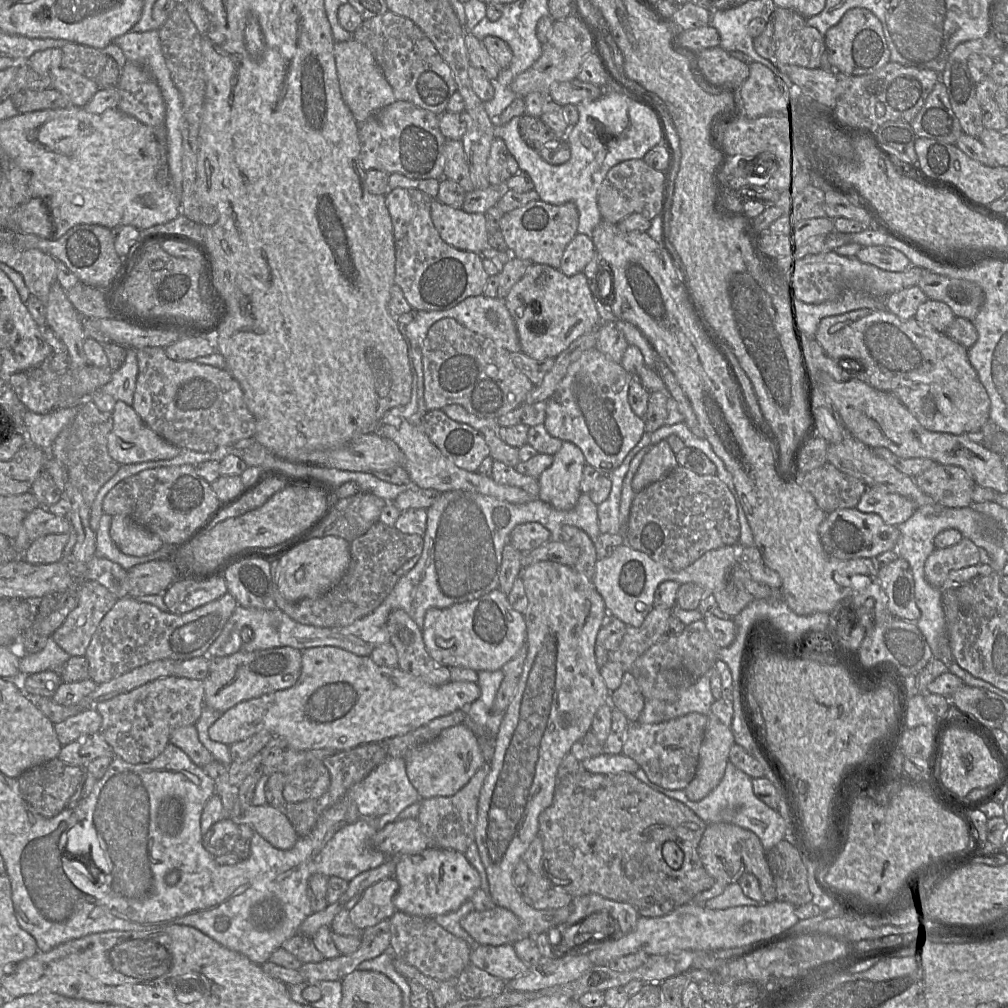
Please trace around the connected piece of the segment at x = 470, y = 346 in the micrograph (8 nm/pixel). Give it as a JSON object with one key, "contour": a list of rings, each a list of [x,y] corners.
{"contour":[[[442,318],[428,329],[423,341],[422,363],[427,412],[442,409],[449,404],[459,404],[477,417],[497,419],[523,404],[526,395],[534,387],[529,378],[514,365],[509,351],[498,346],[492,339],[469,330],[453,318]]]}

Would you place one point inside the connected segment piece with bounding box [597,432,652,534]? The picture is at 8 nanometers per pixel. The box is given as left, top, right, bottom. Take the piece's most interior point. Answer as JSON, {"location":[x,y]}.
{"location":[608,511]}

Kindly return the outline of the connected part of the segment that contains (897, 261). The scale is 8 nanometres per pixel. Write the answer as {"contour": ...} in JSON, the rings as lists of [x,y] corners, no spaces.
{"contour":[[[864,246],[856,257],[864,263],[892,272],[902,272],[912,267],[905,254],[889,246]]]}

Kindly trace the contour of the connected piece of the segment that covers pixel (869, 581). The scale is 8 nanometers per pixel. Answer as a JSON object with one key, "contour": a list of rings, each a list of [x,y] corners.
{"contour":[[[604,220],[593,230],[592,241],[600,256],[601,269],[604,266],[608,268],[609,284],[613,282],[614,299],[610,303],[610,309],[615,321],[623,320],[636,326],[674,374],[691,403],[705,438],[732,474],[736,492],[753,533],[755,546],[765,564],[780,575],[782,598],[789,608],[801,616],[817,612],[830,614],[839,603],[847,603],[855,611],[857,621],[866,631],[876,623],[894,618],[887,607],[888,597],[879,581],[880,565],[876,560],[843,560],[829,555],[818,533],[818,528],[827,514],[799,481],[784,482],[777,476],[773,466],[776,458],[775,443],[772,437],[766,439],[752,428],[727,364],[697,326],[688,304],[684,283],[661,244],[646,232],[622,232],[617,224]]]}

